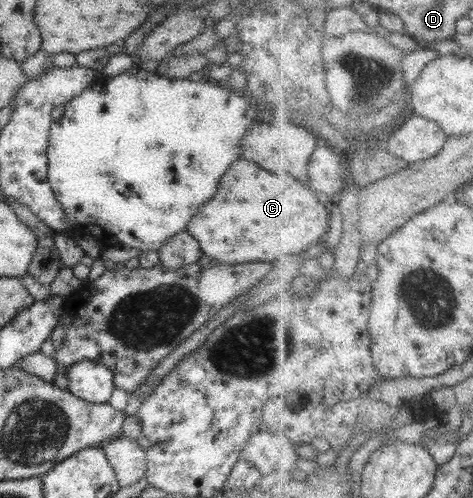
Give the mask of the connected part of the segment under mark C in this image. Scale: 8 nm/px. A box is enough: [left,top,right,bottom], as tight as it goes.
[186,161,331,265]

